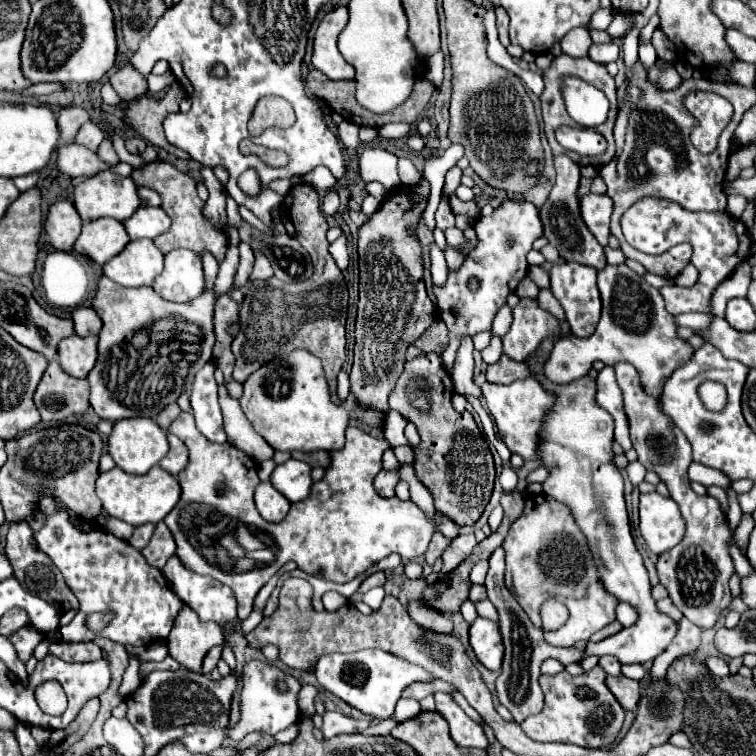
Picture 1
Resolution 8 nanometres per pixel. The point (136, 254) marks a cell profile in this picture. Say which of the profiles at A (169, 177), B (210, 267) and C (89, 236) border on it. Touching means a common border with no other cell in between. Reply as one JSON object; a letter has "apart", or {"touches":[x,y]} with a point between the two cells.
{"A":{"touches":[157,247]},"B":"apart","C":{"touches":[116,254]}}

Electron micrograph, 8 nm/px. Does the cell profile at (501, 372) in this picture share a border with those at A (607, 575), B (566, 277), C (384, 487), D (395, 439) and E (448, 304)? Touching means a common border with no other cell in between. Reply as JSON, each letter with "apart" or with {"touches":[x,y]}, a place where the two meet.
{"A":{"touches":[527,368]},"B":"apart","C":"apart","D":"apart","E":"apart"}

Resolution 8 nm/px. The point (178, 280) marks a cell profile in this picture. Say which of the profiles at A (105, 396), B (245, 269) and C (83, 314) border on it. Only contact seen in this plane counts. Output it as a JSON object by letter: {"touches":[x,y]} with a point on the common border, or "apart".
{"A":{"touches":[173,301]},"B":"apart","C":"apart"}

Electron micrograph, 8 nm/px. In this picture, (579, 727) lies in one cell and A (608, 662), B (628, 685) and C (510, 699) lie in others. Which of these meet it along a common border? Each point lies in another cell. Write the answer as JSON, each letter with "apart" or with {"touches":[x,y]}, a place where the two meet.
{"A":{"touches":[602,669]},"B":{"touches":[613,695]},"C":{"touches":[543,701]}}

